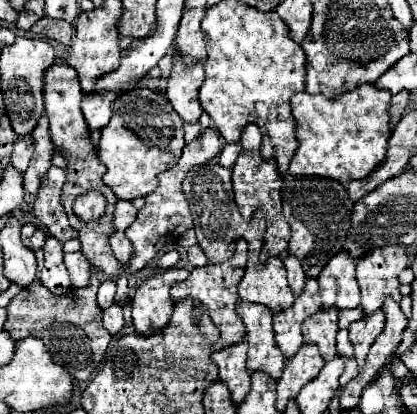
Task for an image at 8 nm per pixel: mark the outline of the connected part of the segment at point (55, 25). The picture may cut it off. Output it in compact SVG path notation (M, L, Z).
M43 17L39 19L33 27L31 27L31 33L33 35L43 35L47 39L55 39L63 45L69 45L71 39L73 39L73 25L67 23L67 21L57 21L57 19L49 19L49 17Z

